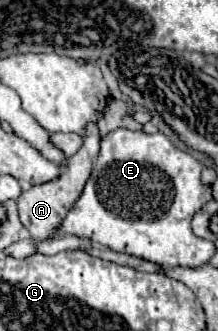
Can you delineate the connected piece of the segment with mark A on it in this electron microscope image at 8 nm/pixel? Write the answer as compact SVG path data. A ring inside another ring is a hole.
M91 123L91 125L85 125L81 149L75 155L67 157L65 165L61 167L61 175L55 181L35 185L35 187L21 193L21 197L17 199L19 217L35 241L45 241L55 233L57 225L63 221L67 211L73 207L73 203L81 195L83 185L85 185L85 181L93 169L93 161L95 161L97 153L99 153L99 129L97 129L97 123Z

